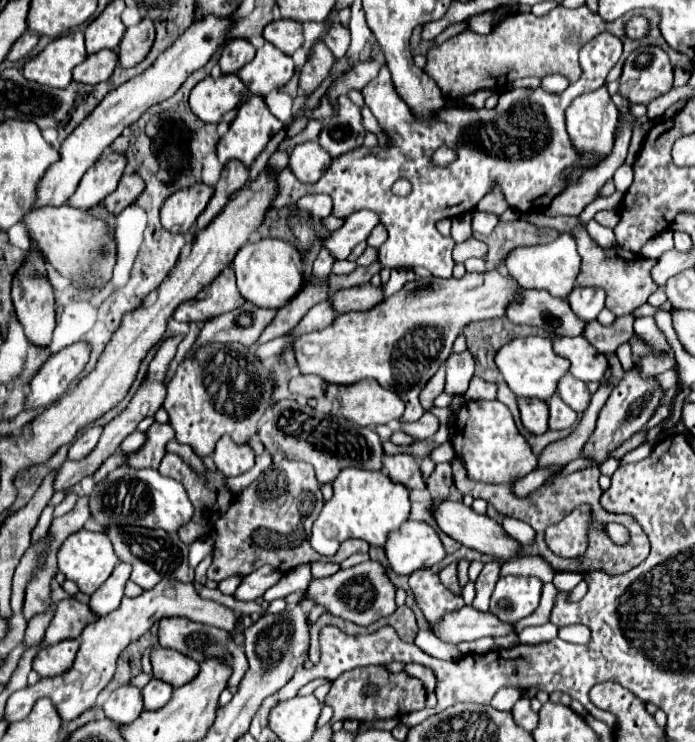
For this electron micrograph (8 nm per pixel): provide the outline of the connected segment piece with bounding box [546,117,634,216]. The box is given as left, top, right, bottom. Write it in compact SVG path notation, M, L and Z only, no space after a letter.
M619 117L618 125L621 126L621 130L610 156L602 161L596 170L584 174L584 178L578 180L580 184L574 184L572 188L556 196L552 204L546 208L550 216L578 216L584 210L584 206L598 196L602 184L613 177L615 171L625 162L634 124Z

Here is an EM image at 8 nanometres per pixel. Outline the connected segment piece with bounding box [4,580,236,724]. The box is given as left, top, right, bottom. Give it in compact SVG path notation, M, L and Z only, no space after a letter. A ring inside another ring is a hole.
M162 580L152 590L144 590L136 598L124 596L122 604L116 612L112 612L110 616L104 616L84 628L82 644L76 654L76 662L74 662L74 670L72 670L72 674L78 672L76 682L70 682L70 674L66 674L66 676L56 676L56 678L44 678L44 680L36 682L34 686L26 686L26 688L14 692L6 702L4 720L8 724L24 720L30 714L30 710L38 698L50 698L62 720L70 722L70 720L78 718L84 710L88 710L96 704L96 696L112 680L120 652L130 642L138 640L142 634L146 634L154 622L158 622L162 618L170 618L170 616L186 616L194 622L204 622L204 624L210 624L210 626L216 626L222 630L232 630L236 624L236 616L230 608L226 608L218 602L200 598L196 594L194 586L180 584L180 580Z

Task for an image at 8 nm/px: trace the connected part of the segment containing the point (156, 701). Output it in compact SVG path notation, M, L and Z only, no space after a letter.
M152 678L144 688L142 688L142 698L144 698L144 710L158 710L168 704L172 698L174 688L168 686L166 682Z

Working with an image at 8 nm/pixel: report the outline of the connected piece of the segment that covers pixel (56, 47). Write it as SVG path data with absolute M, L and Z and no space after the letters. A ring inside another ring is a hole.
M76 30L62 38L52 40L38 56L30 58L24 66L26 80L46 84L52 88L64 88L72 82L74 66L86 60L84 32Z

